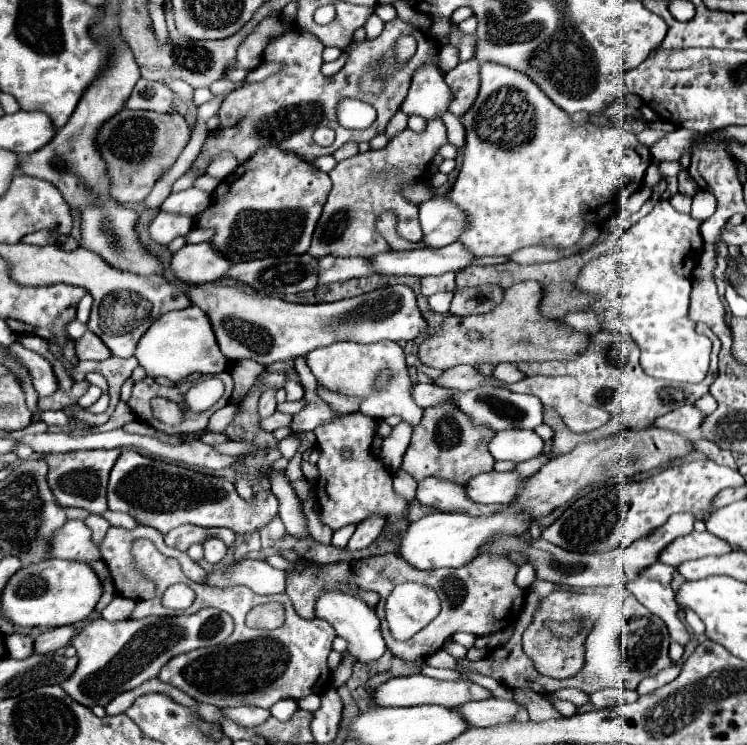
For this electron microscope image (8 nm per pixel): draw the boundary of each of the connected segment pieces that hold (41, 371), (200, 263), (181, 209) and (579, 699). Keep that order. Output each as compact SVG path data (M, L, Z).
M18 341L10 345L10 351L14 355L18 355L24 365L28 365L32 385L34 385L34 389L36 389L36 393L40 397L52 395L58 389L58 379L54 375L54 369L52 369L52 365L42 355L38 355L38 353L26 349L26 347L22 347Z
M210 243L184 245L170 259L172 275L186 285L204 285L218 281L232 263L212 249Z
M186 189L180 193L172 193L164 203L162 203L162 211L172 211L178 215L192 215L192 219L196 215L200 215L210 201L210 193L204 193L200 189Z
M560 689L560 691L544 695L544 697L546 697L546 701L552 703L552 705L554 705L556 701L570 701L570 703L574 703L576 707L588 703L588 695L582 693L582 691L578 691L578 689Z

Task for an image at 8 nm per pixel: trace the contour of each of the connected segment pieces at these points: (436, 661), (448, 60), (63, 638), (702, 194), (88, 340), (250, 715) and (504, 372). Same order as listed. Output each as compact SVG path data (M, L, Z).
M442 649L440 653L434 653L432 657L428 657L426 665L430 665L430 667L440 667L440 669L456 669L456 659Z
M446 45L446 47L442 47L440 49L440 69L446 73L446 71L450 71L452 67L456 67L458 65L458 49L454 49L452 45Z
M54 627L34 639L34 653L44 655L60 647L66 647L74 635L74 627Z
M698 191L698 193L693 197L691 206L691 215L705 221L710 216L712 216L717 208L717 200L713 194L707 191Z
M86 331L76 341L76 357L80 361L86 361L86 359L102 361L102 359L108 359L110 357L110 351L108 351L108 347L92 331Z
M234 707L234 709L222 709L222 713L224 717L232 719L242 727L256 727L270 717L270 713L260 707Z
M501 363L494 369L494 377L498 377L504 383L514 383L520 381L524 375L522 371L518 371L518 367L514 367L514 364Z

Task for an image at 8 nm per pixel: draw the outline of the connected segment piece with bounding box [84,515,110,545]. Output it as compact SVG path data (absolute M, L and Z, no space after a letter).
M88 515L86 519L84 519L84 523L90 527L90 531L92 531L92 541L96 543L96 545L100 545L102 543L102 539L104 539L104 535L106 535L106 531L110 529L110 523L106 521L106 519L102 519L100 515Z

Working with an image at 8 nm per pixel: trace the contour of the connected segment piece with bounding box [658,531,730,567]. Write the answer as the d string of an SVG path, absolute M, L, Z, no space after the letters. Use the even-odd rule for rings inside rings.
M692 531L690 535L674 539L658 555L658 561L668 563L672 567L678 567L680 563L690 561L690 559L700 559L706 555L724 555L728 551L730 551L730 545L714 535L708 535L708 531L704 531L704 533Z

